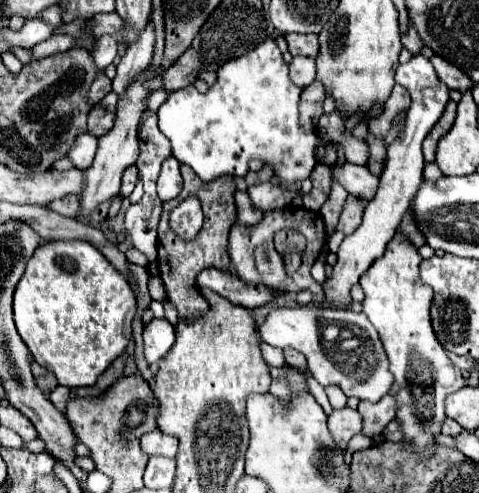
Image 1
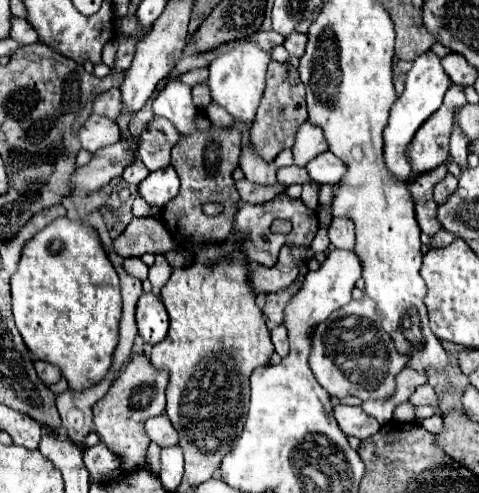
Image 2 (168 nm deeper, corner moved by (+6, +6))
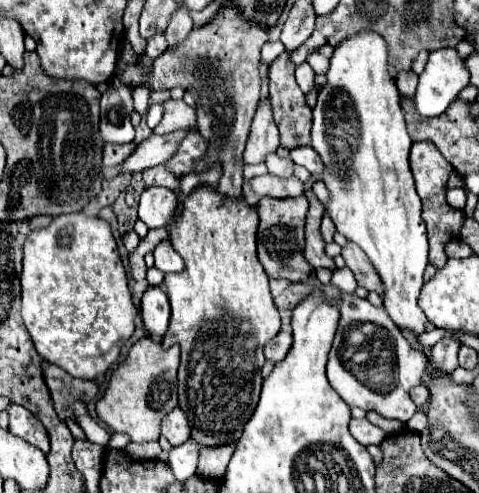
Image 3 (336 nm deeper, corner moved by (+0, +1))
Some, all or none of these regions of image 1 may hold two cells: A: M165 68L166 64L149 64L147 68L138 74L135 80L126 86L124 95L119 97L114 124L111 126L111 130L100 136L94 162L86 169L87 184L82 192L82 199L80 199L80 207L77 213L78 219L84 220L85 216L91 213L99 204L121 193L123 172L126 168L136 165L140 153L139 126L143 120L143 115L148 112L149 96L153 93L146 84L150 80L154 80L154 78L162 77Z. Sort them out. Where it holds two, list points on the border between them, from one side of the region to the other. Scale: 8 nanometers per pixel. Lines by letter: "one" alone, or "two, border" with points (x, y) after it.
A: one

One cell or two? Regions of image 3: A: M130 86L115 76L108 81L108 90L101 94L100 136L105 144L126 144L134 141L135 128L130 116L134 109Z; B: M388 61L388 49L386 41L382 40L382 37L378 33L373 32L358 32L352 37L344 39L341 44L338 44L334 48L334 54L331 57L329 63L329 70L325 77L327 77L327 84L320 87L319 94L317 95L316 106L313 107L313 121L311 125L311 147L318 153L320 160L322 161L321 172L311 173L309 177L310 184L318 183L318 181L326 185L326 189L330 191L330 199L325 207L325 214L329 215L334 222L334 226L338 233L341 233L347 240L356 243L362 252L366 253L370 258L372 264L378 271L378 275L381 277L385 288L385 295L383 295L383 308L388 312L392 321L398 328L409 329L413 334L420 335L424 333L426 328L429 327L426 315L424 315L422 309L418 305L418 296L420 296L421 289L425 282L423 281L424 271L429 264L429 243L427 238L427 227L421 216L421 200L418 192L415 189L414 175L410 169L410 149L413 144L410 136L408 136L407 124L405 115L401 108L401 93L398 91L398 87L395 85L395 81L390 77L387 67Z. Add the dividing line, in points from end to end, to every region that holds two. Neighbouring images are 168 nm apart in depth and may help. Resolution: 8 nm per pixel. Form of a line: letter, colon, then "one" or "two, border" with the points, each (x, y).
A: one
B: one

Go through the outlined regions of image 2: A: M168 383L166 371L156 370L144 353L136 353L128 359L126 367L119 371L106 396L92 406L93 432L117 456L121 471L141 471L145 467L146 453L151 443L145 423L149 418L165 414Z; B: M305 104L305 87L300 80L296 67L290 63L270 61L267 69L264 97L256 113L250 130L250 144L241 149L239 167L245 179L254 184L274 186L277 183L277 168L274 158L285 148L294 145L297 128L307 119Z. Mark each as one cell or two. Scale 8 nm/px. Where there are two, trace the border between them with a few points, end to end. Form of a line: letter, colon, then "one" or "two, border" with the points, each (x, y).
A: one
B: two, border (251, 142), (253, 149), (263, 159), (272, 163)

